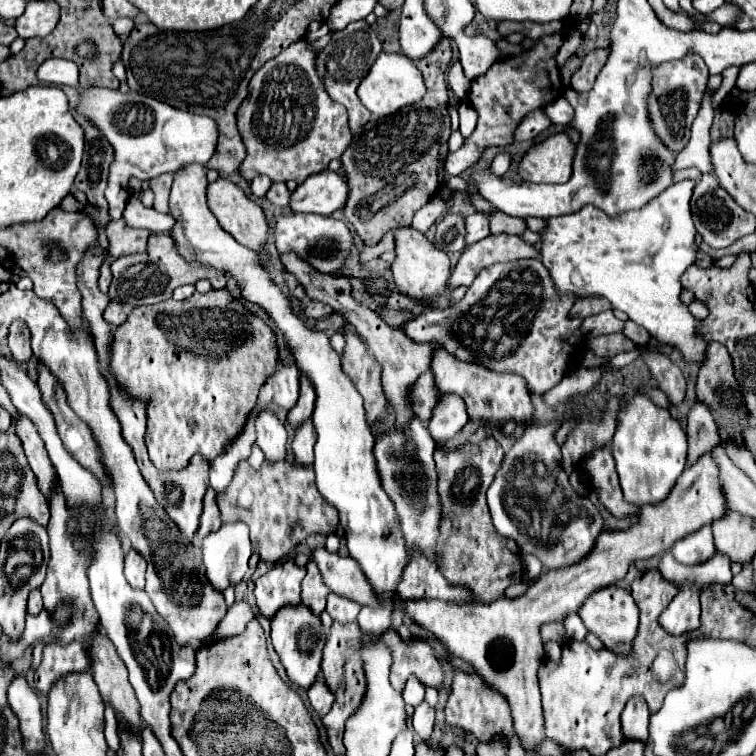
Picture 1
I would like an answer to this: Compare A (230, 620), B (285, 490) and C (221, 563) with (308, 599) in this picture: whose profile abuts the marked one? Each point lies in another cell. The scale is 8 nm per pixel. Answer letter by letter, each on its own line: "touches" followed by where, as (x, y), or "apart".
A: apart
B: apart
C: apart

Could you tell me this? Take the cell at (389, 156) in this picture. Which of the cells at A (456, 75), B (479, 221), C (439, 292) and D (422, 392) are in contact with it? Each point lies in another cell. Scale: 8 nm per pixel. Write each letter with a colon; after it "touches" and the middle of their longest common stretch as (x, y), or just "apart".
A: touches (445, 75)
B: apart
C: touches (400, 225)
D: apart

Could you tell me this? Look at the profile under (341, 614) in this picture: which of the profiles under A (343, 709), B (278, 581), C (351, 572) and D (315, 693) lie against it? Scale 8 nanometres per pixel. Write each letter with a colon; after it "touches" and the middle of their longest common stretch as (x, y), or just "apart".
A: touches (344, 622)
B: apart
C: touches (346, 598)
D: apart

